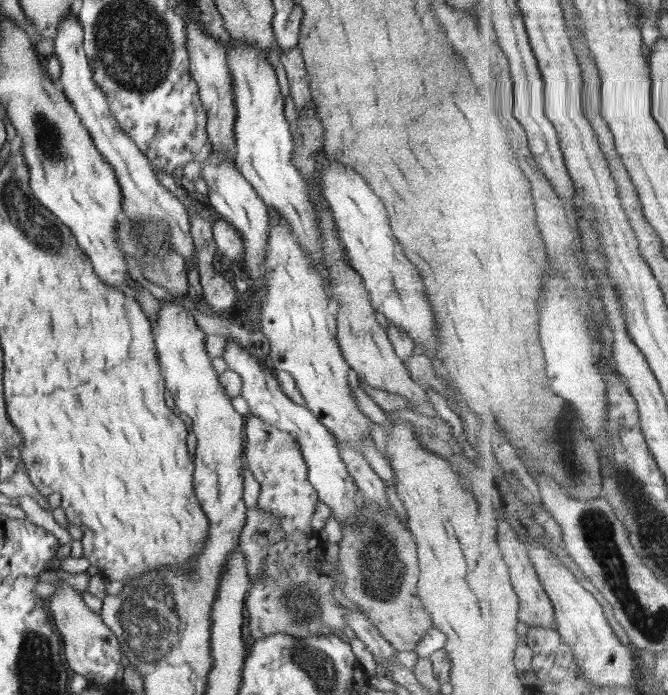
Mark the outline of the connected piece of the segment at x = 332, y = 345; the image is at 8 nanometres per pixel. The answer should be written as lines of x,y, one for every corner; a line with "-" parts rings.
284,219
269,226
263,262
265,295
261,308
261,332
270,341
269,366
275,372
284,370
295,378
307,409
335,436
340,442
338,446
355,448
361,454
363,442
371,437
369,426
372,420
359,409
353,397
349,381
353,373
338,347
337,322
325,290
325,280
313,267
297,236
293,235
292,227

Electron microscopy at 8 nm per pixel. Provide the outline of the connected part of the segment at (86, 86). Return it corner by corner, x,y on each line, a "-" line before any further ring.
74,12
68,13
60,22
54,38
54,56
62,65
62,76
58,80
68,101
72,103
82,125
90,132
97,151
114,169
120,192
122,192
123,216
133,222
153,222
165,228
165,235
173,250
181,254
188,265
198,262
197,251
190,234
191,217
186,207
168,189
157,181
156,171
136,143
120,129
118,121
109,111
104,92
93,80
92,70
83,49
84,31

